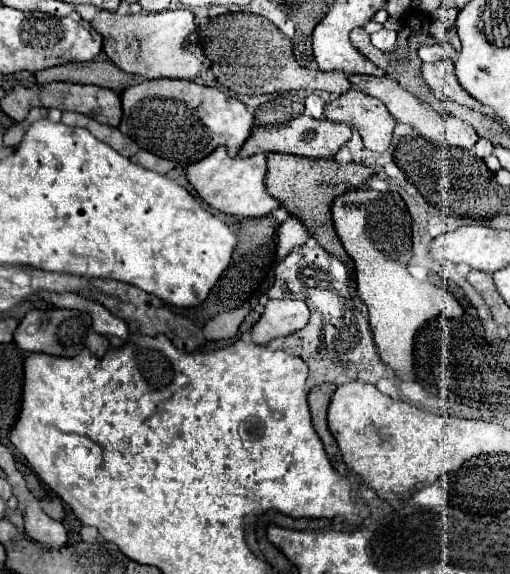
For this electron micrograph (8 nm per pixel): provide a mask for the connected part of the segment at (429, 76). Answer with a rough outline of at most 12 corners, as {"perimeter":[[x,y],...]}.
{"perimeter":[[449,57],[423,63],[421,75],[437,99],[481,107],[457,83]]}

